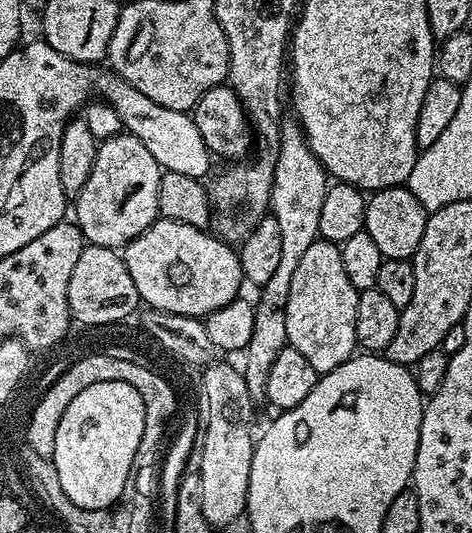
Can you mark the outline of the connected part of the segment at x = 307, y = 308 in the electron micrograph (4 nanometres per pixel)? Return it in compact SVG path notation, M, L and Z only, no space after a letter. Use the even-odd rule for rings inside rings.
M328 240L313 242L299 260L291 276L286 302L286 336L288 345L315 368L318 375L331 372L354 357L358 349L355 336L355 310L358 290L347 280L340 245Z

